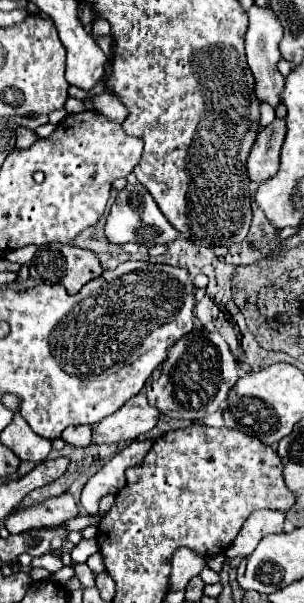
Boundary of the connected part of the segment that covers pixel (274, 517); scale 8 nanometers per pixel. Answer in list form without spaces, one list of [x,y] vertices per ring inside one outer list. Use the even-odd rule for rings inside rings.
[[[258,510],[258,512],[250,514],[242,526],[238,538],[226,548],[224,556],[226,558],[248,556],[264,536],[280,534],[282,524],[284,524],[284,512],[280,512],[280,510]]]

